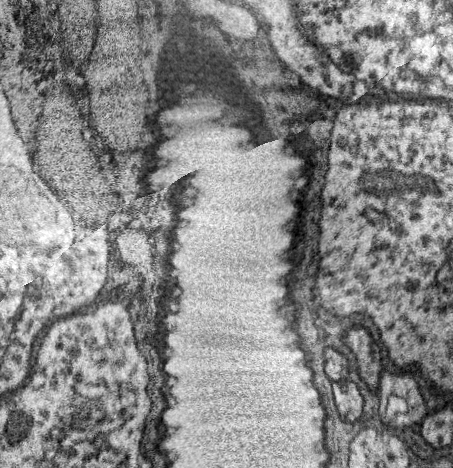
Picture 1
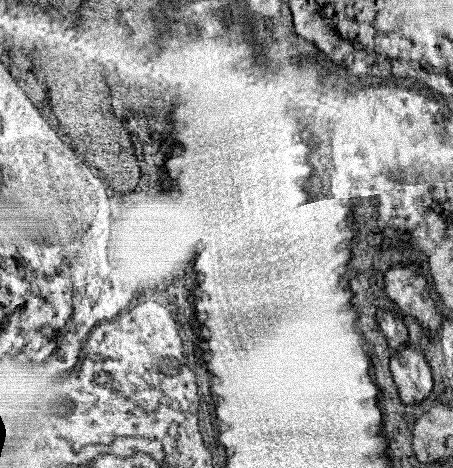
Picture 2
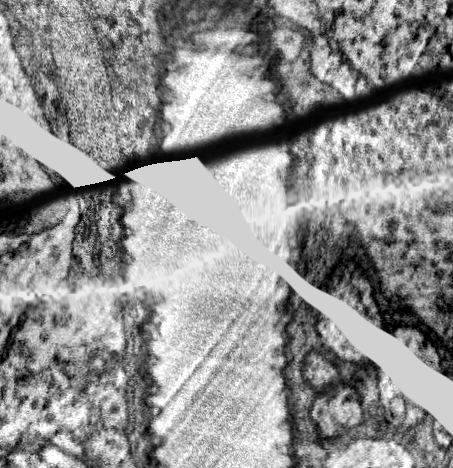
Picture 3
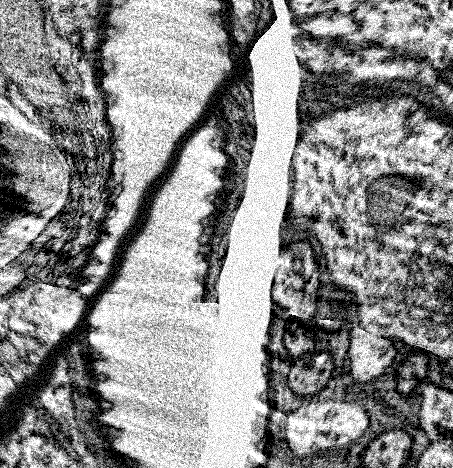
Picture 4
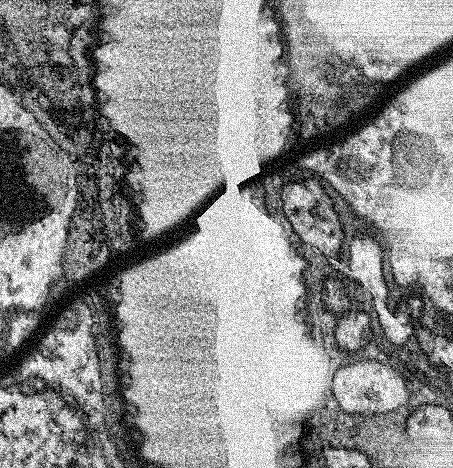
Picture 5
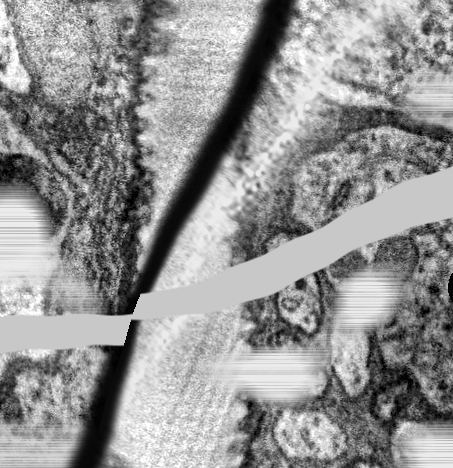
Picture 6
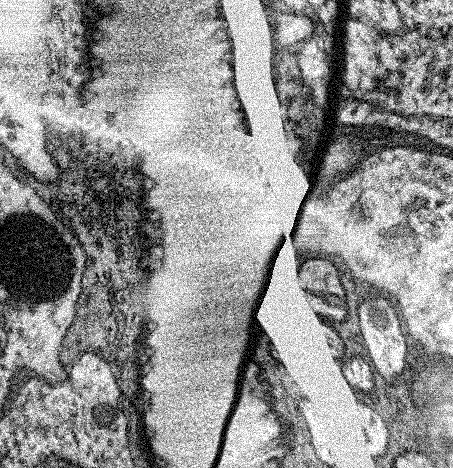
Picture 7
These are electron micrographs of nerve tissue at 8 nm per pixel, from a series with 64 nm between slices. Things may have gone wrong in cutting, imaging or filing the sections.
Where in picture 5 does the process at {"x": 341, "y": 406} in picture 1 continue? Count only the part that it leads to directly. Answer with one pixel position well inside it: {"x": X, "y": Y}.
{"x": 354, "y": 331}

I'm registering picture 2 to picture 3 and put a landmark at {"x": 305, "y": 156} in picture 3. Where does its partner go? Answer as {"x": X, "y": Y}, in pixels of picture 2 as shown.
{"x": 326, "y": 166}

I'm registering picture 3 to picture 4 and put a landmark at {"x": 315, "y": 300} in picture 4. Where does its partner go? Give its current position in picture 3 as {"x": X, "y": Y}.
{"x": 374, "y": 297}

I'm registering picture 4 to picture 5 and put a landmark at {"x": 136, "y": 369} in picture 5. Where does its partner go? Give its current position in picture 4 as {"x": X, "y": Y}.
{"x": 116, "y": 369}

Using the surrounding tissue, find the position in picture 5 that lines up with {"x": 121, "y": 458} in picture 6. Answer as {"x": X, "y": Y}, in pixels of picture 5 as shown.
{"x": 146, "y": 407}

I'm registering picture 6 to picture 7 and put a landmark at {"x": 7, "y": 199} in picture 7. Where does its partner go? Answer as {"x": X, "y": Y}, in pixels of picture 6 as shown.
{"x": 2, "y": 147}

